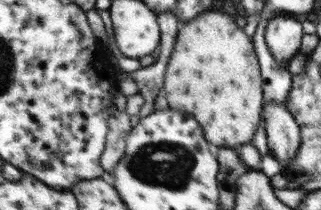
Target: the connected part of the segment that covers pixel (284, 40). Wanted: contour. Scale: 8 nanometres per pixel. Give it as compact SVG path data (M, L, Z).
M297 16L274 17L267 22L264 38L274 57L274 60L282 67L288 67L290 60L300 52L302 42L302 24Z

